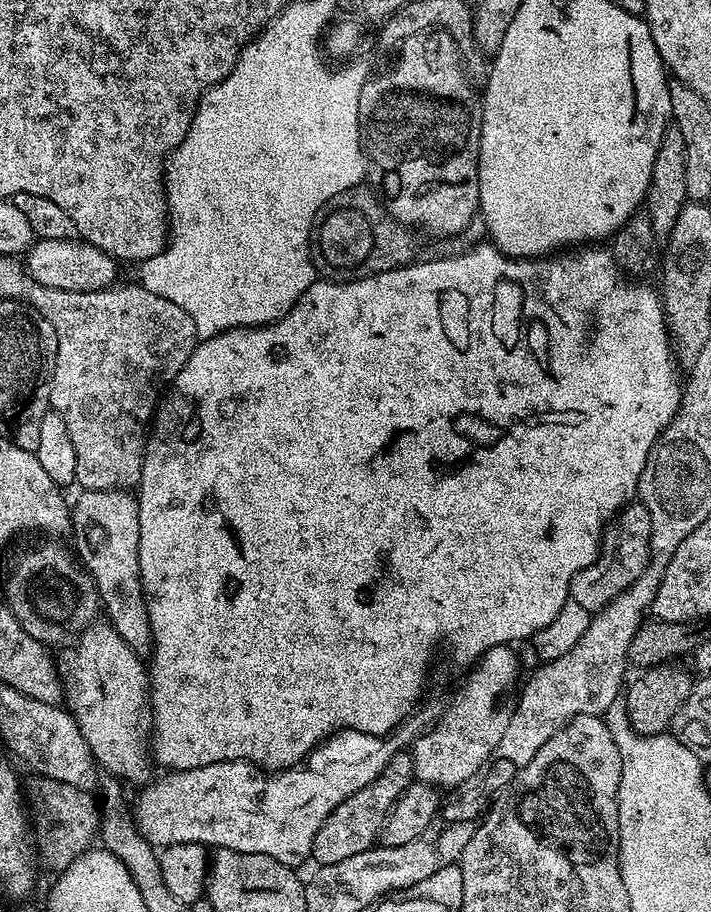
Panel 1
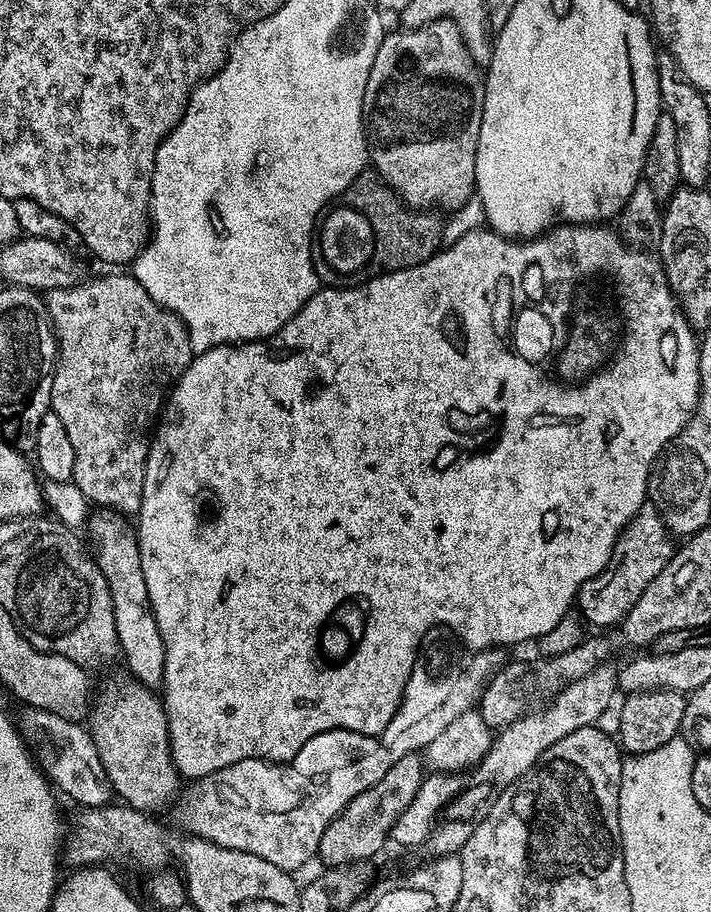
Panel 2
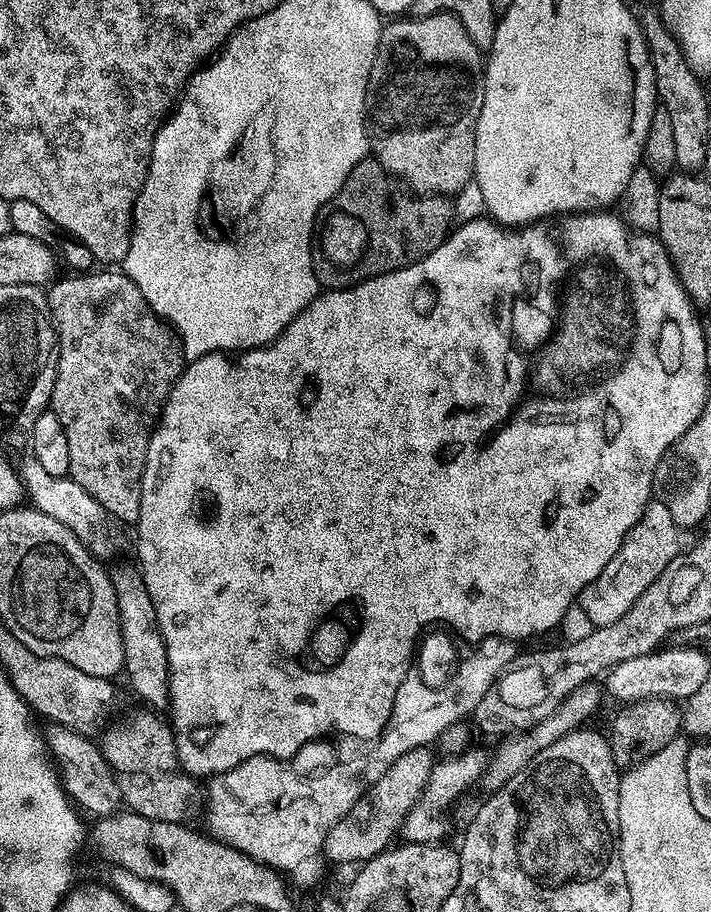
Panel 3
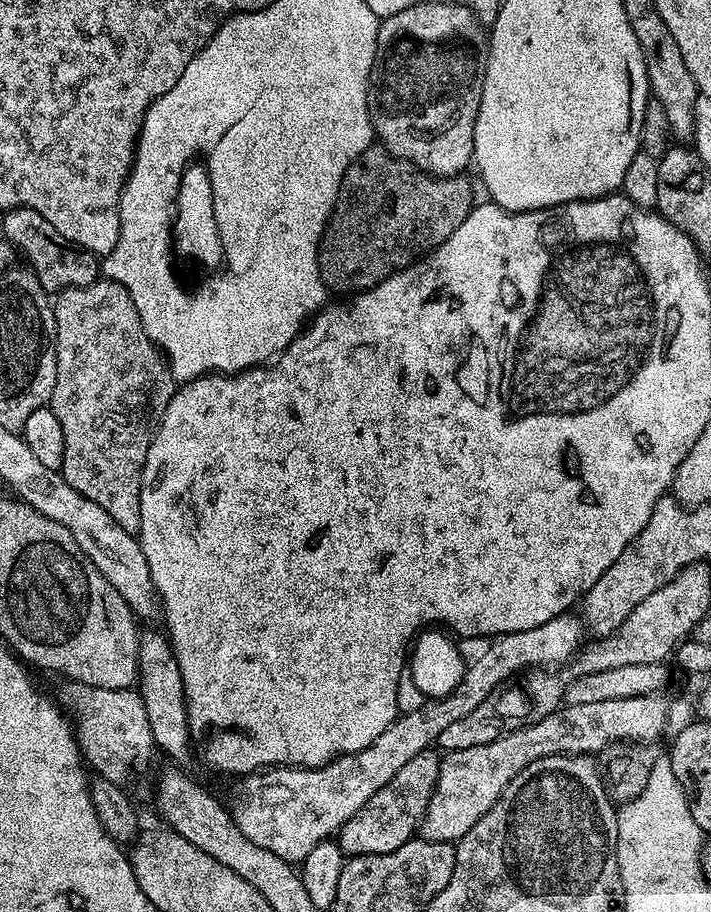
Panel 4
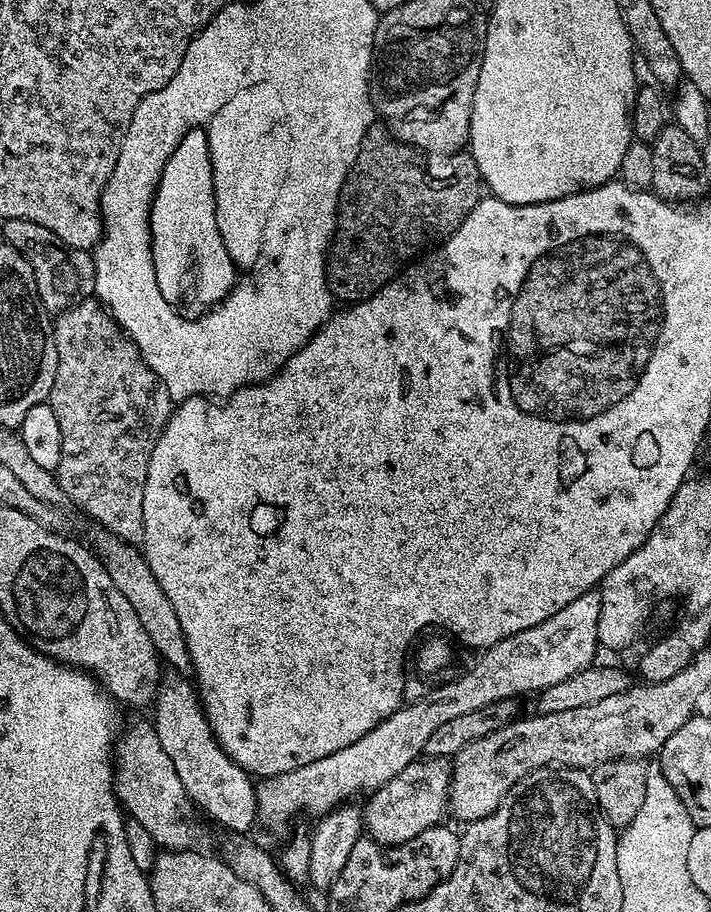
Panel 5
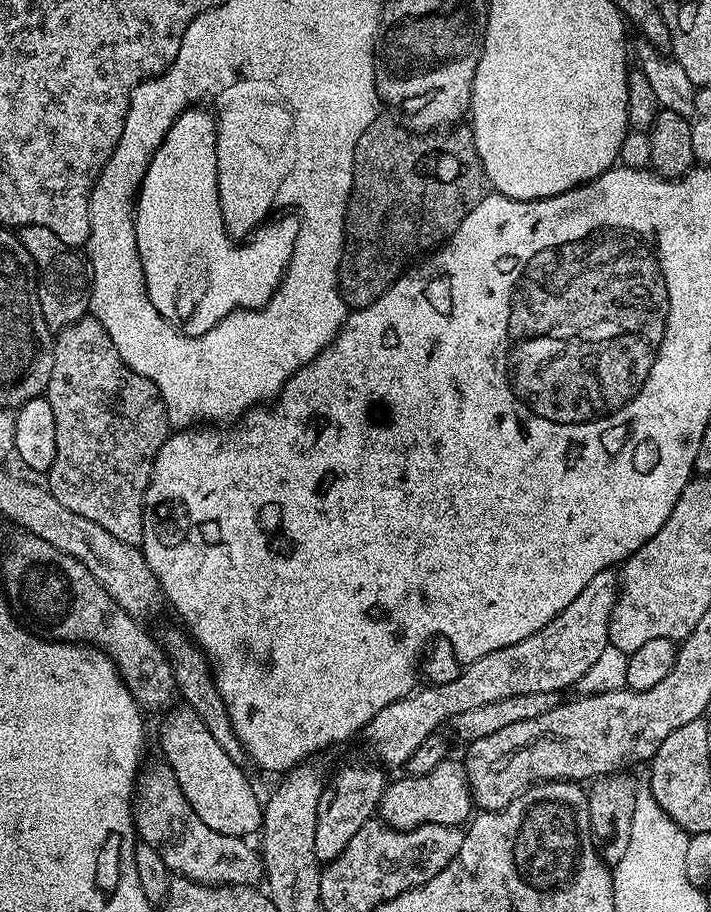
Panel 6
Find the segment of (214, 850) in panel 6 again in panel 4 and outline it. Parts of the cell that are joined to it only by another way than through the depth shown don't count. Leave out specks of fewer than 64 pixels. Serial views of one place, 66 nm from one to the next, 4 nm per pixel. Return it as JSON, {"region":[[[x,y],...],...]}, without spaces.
{"region":[[[75,682],[65,685],[58,700],[74,717],[74,731],[83,759],[87,763],[89,760],[100,771],[97,773],[112,784],[128,786],[135,776],[146,775],[152,768],[152,752],[155,753],[157,747],[139,691],[123,688],[115,692]]]}

